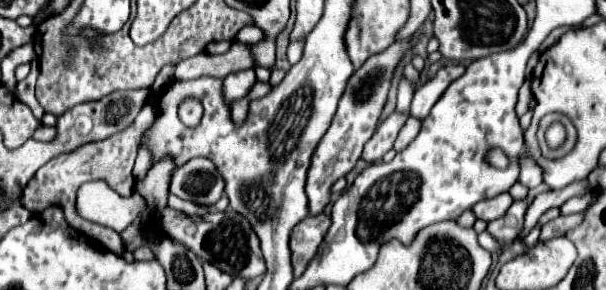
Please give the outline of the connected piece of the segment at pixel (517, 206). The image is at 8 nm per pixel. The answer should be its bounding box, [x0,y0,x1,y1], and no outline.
[488,200,528,244]

